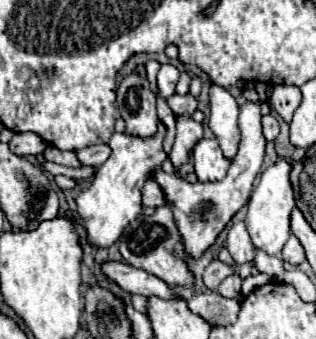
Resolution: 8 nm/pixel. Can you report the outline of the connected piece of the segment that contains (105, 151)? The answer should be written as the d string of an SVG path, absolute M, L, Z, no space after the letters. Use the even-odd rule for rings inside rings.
M96 144L96 146L88 146L88 148L82 148L76 152L80 162L86 164L86 166L100 166L108 160L108 156L112 154L110 146L108 144Z

